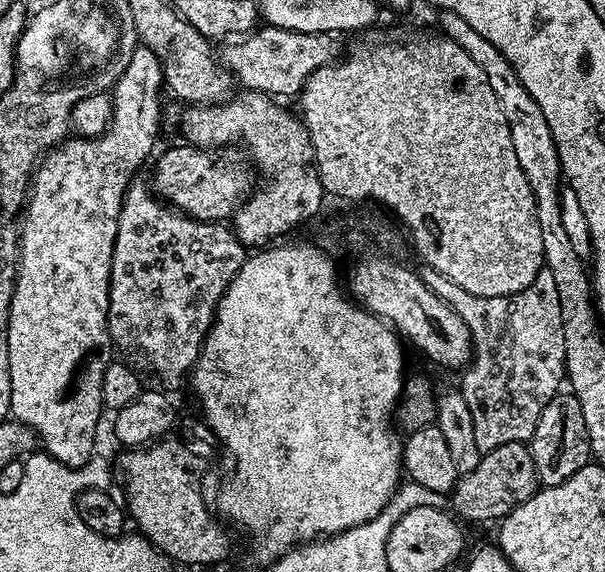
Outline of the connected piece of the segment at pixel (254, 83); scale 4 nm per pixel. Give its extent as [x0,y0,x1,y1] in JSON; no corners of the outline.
[223,25,342,97]

